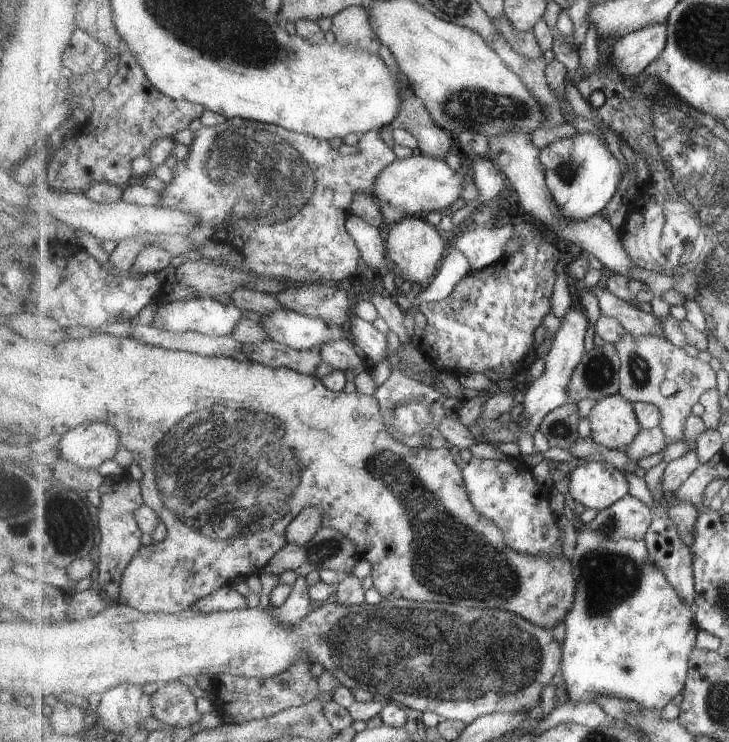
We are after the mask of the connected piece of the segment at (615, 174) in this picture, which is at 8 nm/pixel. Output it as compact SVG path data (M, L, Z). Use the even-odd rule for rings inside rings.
M577 132L572 138L556 139L541 149L540 160L545 169L545 182L559 206L559 210L563 216L567 218L575 218L585 220L600 213L603 208L607 208L607 204L613 200L613 196L619 192L619 186L623 182L625 170L621 160L617 160L615 154L611 154L611 148L605 144L605 140L599 134L591 134L591 132Z

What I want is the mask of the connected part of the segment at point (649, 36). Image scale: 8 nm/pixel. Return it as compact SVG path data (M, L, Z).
M653 23L620 38L613 46L613 72L621 78L639 76L667 46L666 24Z

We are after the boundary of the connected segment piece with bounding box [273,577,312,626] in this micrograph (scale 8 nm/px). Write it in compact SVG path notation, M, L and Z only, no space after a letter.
M299 578L299 582L295 584L295 590L291 592L291 596L287 598L285 604L275 607L275 614L283 624L289 626L299 626L307 615L309 608L311 608L311 597L307 588L307 580Z

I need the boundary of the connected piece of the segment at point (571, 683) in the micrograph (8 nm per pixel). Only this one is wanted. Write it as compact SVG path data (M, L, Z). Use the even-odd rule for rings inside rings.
M574 523L576 529L576 545L573 552L572 564L573 574L577 578L577 596L573 602L571 612L565 617L564 628L565 638L563 644L562 672L564 673L564 682L567 686L567 692L570 700L575 704L579 702L593 702L595 698L607 696L607 698L621 698L621 700L633 700L637 702L641 708L649 710L649 708L665 708L667 704L673 702L673 698L677 694L682 694L685 690L686 680L689 676L689 660L691 660L691 652L696 646L697 636L700 626L695 620L695 607L687 604L679 592L671 586L671 582L667 580L665 572L661 568L657 568L655 564L651 564L649 560L649 548L645 544L645 539L621 539L621 540L604 540L599 538L597 532L585 528L585 524Z

